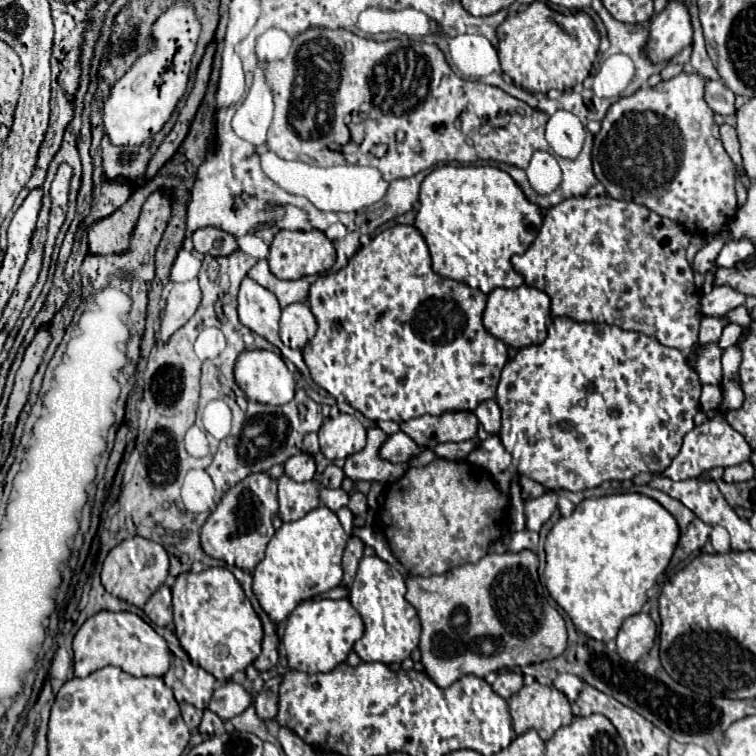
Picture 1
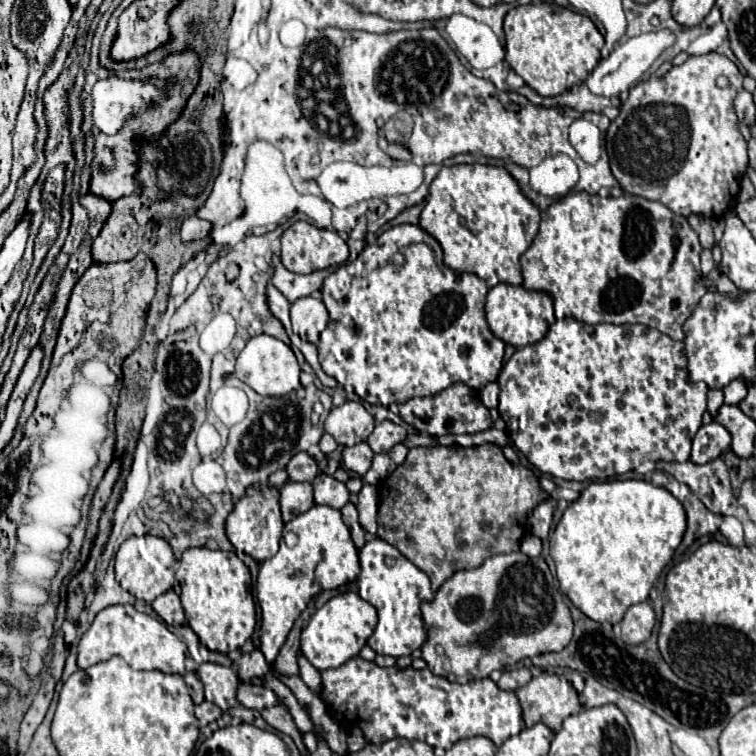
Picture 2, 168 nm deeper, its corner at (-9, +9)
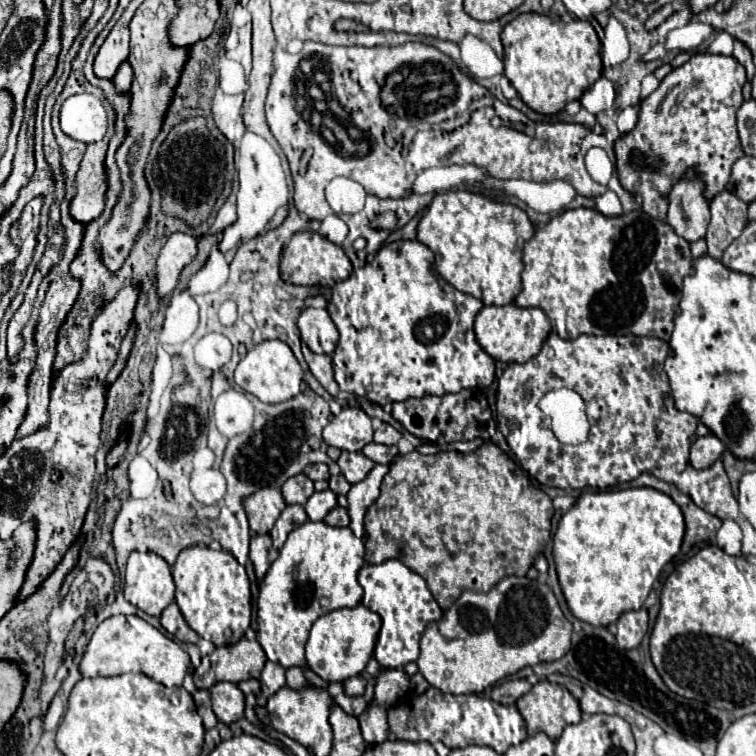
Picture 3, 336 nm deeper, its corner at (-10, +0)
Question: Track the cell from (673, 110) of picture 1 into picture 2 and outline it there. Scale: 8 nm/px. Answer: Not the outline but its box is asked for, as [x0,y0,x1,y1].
[607,53,747,217]

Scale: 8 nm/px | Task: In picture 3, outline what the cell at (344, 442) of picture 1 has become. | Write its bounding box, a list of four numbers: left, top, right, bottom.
[324,406,374,452]

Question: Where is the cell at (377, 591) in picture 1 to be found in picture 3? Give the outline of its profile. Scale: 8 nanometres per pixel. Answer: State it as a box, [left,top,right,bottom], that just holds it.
[358,560,442,668]

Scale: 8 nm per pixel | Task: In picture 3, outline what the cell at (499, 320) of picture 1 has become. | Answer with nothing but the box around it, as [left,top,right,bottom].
[474,304,552,362]

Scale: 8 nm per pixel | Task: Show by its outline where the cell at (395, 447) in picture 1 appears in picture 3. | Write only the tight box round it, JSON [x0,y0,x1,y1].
[374,422,402,446]

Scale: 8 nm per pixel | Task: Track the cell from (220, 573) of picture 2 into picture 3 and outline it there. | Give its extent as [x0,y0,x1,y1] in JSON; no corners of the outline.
[172,546,252,646]

